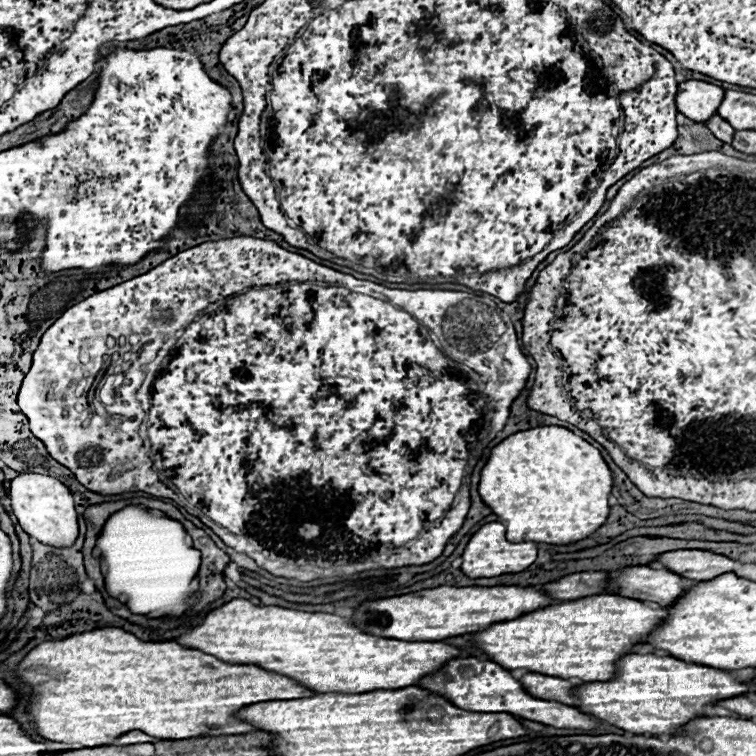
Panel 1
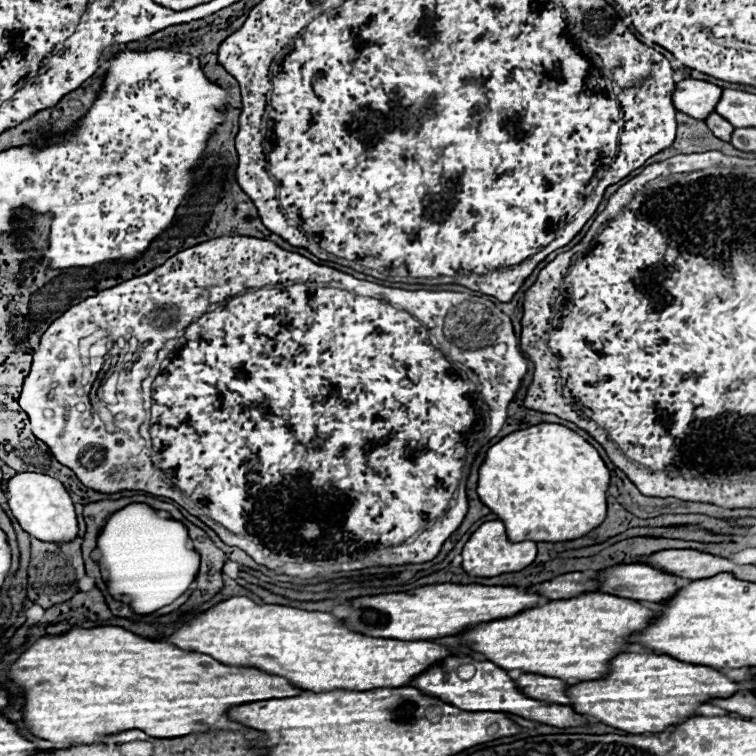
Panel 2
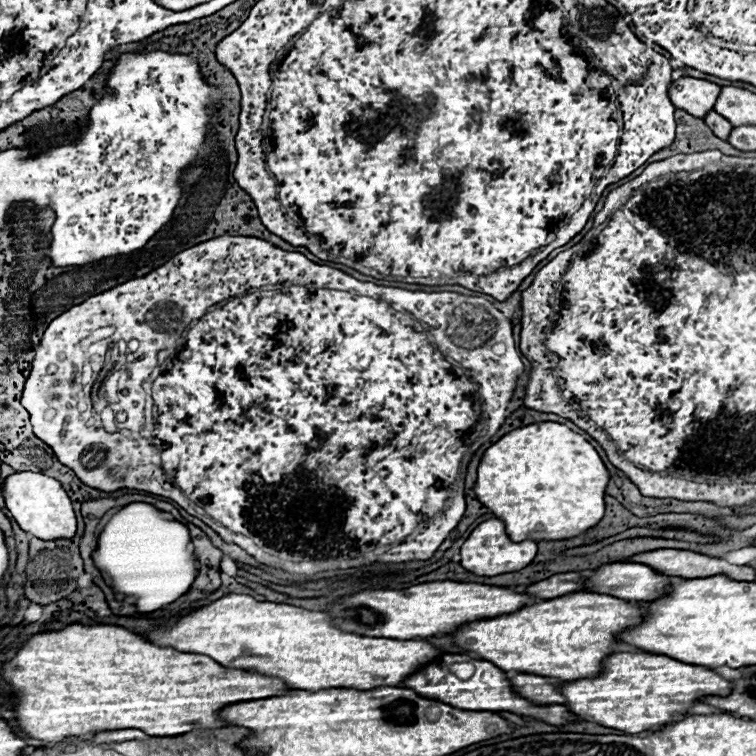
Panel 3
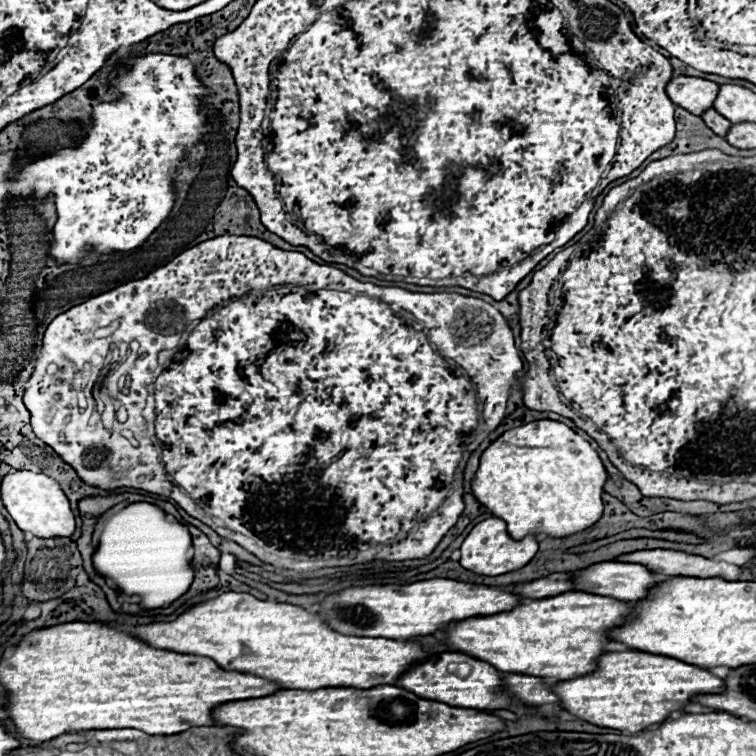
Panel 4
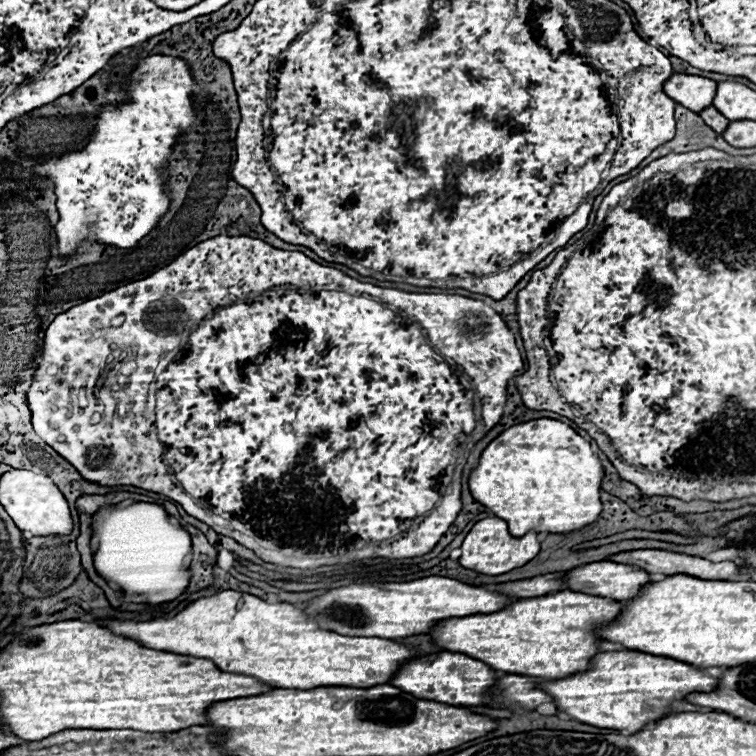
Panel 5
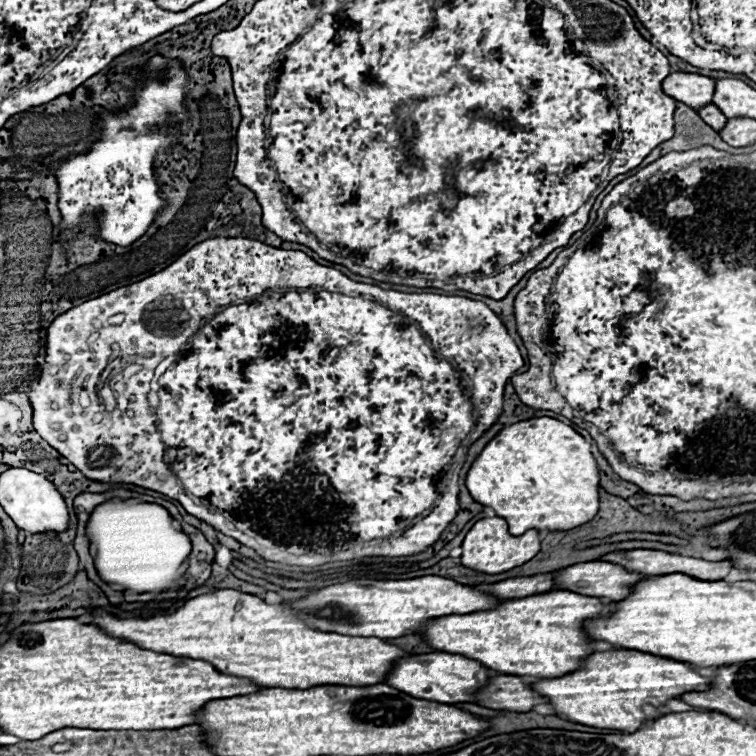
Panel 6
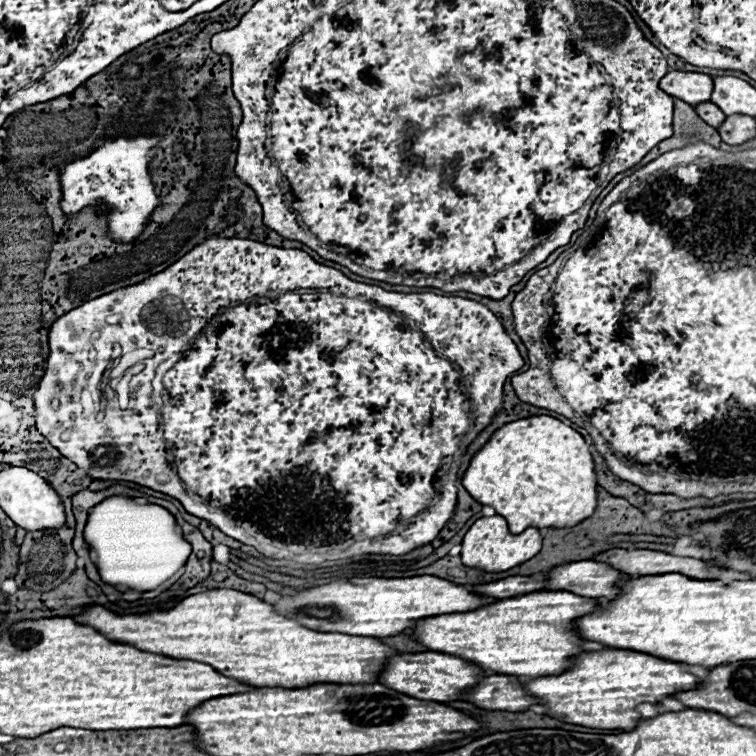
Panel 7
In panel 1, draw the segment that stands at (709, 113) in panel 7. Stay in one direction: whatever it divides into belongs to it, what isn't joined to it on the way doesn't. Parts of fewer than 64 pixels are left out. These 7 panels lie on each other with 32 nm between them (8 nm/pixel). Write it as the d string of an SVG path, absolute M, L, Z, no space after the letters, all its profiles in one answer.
M714 114L708 122L708 128L712 130L712 134L718 138L718 140L724 140L724 142L732 142L732 136L734 136L734 128L726 122L726 120L722 120L718 114Z

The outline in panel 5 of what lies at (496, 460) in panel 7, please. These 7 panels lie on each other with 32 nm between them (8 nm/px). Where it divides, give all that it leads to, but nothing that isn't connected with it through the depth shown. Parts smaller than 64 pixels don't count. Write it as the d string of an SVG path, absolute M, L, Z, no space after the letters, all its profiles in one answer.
M538 418L496 436L470 472L468 486L476 502L508 522L512 536L524 536L530 530L564 534L592 524L600 514L602 476L590 442L560 420Z

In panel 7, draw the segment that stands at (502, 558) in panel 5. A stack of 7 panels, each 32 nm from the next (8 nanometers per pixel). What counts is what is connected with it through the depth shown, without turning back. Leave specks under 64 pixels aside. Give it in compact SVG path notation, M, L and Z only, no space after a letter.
M494 514L494 516L484 516L478 518L470 530L466 532L464 540L462 540L462 562L470 568L480 568L486 572L504 572L510 570L518 564L522 564L524 560L530 560L532 556L536 556L542 548L542 534L538 528L526 528L522 534L510 534L508 532L508 524L502 516Z

